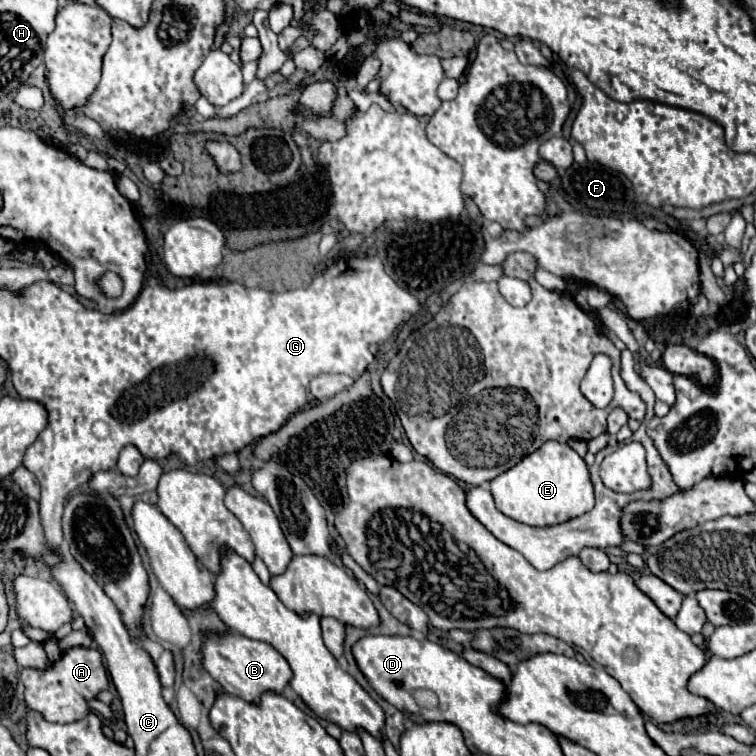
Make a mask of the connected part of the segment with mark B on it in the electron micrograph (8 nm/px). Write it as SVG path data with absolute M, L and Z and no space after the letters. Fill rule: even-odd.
M228 632L224 636L216 634L210 636L202 652L204 652L204 668L222 684L222 688L230 696L240 696L250 704L254 704L264 692L284 694L286 686L292 680L292 668L280 652L276 652L266 642L250 640L246 636L238 636L236 632Z

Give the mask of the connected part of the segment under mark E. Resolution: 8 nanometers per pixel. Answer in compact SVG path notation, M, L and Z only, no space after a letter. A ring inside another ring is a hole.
M554 440L546 442L542 448L522 458L516 466L496 476L490 482L490 492L496 508L502 514L534 528L568 522L594 506L594 490L588 476L588 466L568 444L558 444Z

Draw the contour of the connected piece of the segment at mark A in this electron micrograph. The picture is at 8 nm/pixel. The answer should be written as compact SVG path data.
M72 648L66 654L62 654L60 662L52 664L44 672L24 668L20 672L20 680L26 688L24 700L28 708L38 710L50 722L74 722L84 718L90 712L86 700L96 698L100 690L108 688L102 656L98 650L92 650L92 648Z

